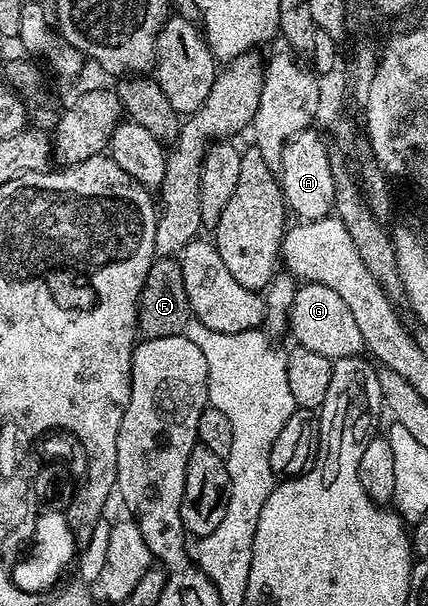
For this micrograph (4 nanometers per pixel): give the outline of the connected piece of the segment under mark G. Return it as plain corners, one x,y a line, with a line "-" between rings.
303,283
296,288
288,315
288,328
298,346
329,357
332,361
360,356
366,350
363,334
349,305
333,289
320,283

